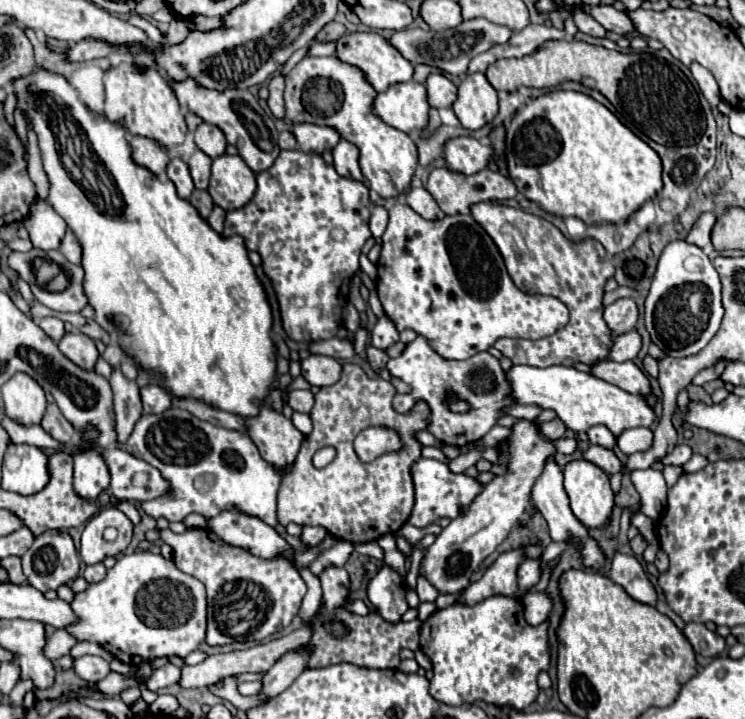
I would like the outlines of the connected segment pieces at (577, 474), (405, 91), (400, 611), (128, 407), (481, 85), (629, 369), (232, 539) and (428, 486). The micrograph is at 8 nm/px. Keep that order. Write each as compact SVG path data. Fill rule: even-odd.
M574 460L564 468L564 488L574 516L586 528L604 528L614 508L614 492L604 470L586 460Z
M414 80L392 84L372 102L372 112L388 126L402 132L424 130L428 124L428 110L426 88Z
M382 564L380 570L376 572L376 576L370 578L366 592L368 592L368 600L372 602L372 606L378 610L378 614L388 624L400 622L402 616L410 608L406 602L404 576L398 574L388 564Z
M116 368L110 376L110 386L114 390L114 430L118 436L118 446L124 446L130 438L134 424L142 414L140 404L140 388L134 380L126 380L122 372Z
M470 74L458 86L458 100L452 104L452 110L464 128L478 130L492 122L498 112L496 90L490 86L484 74Z
M600 360L598 364L592 366L592 374L620 386L622 390L628 390L630 394L640 394L648 406L656 406L658 396L654 394L648 376L634 364L634 362L612 362L612 360Z
M226 510L210 518L208 530L218 534L226 544L244 548L260 558L278 558L284 550L290 550L272 526L236 510Z
M432 458L416 460L410 466L410 472L412 472L412 480L414 480L414 490L416 490L416 502L414 502L414 510L412 510L408 522L418 528L428 526L442 516L456 518L460 514L460 510L464 506L468 506L474 500L474 496L482 490L482 486L474 478L468 478L464 474L452 474L444 462L438 462Z

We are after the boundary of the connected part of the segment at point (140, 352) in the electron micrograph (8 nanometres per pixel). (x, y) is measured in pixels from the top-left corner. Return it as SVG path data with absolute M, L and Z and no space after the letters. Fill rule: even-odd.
M34 70L30 76L14 80L14 92L20 110L30 112L34 120L44 170L50 180L48 202L82 244L82 268L86 272L84 292L90 306L96 310L96 322L118 338L122 350L138 366L158 374L170 394L198 398L242 418L256 416L260 400L270 394L270 382L276 378L276 362L274 344L270 340L272 312L254 266L248 260L244 240L240 236L222 238L216 234L186 200L178 198L170 180L158 180L150 170L134 164L124 128L88 112L62 76ZM52 102L64 102L70 116L84 130L92 152L106 168L106 176L94 174L92 192L86 192L72 180L60 160L60 144L54 130L48 126Z

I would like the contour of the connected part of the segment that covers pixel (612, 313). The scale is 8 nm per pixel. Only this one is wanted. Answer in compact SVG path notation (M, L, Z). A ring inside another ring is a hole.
M620 298L604 310L604 320L612 330L612 336L620 336L636 326L638 306L632 298Z

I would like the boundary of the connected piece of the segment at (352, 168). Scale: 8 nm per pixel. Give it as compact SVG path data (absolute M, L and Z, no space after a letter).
M340 140L336 144L336 148L332 150L334 154L334 168L340 176L346 178L354 178L354 180L364 180L360 166L358 166L358 148L354 144L350 144L348 140Z

